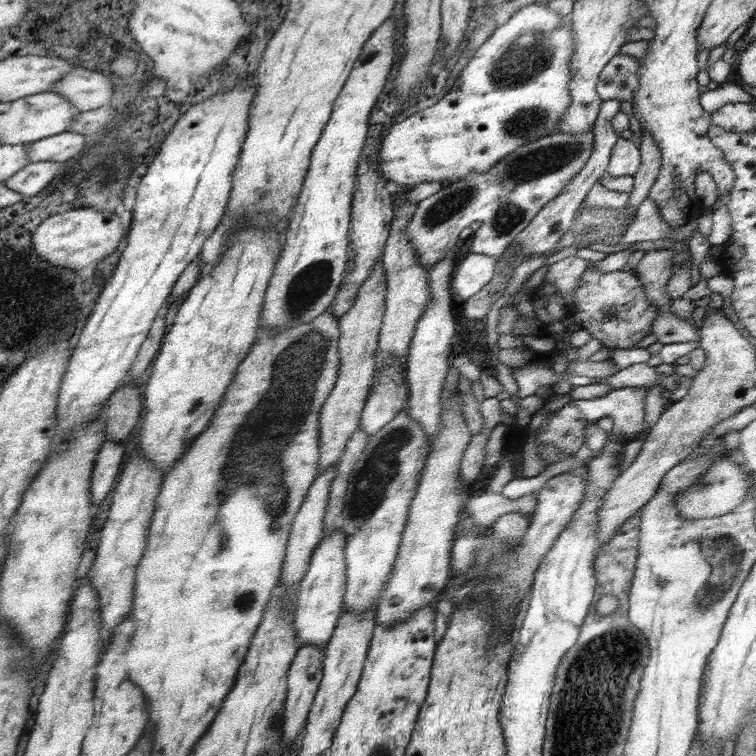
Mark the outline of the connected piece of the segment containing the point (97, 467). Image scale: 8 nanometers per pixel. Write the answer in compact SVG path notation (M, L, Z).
M107 440L100 447L91 476L91 495L95 507L99 507L114 488L116 476L121 473L122 460L124 460L124 442Z

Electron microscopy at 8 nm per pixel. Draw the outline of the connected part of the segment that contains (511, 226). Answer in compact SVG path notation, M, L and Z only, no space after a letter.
M592 130L582 132L582 134L555 133L522 146L513 155L509 155L504 161L494 165L488 172L471 172L464 178L444 184L436 194L419 202L417 211L407 228L418 260L426 268L440 264L448 252L453 251L454 247L459 248L461 242L458 235L472 222L482 222L482 225L474 232L472 251L499 259L506 252L510 243L536 218L541 208L544 208L553 199L557 199L565 191L566 184L569 184L585 168L593 151L594 134L592 134Z

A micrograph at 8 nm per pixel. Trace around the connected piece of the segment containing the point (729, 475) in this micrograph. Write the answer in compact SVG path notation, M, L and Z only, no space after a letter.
M721 460L707 471L696 484L682 490L675 495L677 509L687 519L701 519L710 517L721 517L741 506L747 493L750 471L742 465L736 464L734 460Z

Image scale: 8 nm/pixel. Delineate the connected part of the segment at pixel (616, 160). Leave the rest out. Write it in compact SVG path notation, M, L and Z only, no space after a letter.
M620 137L612 148L607 172L610 176L632 177L641 167L641 150L637 138Z

